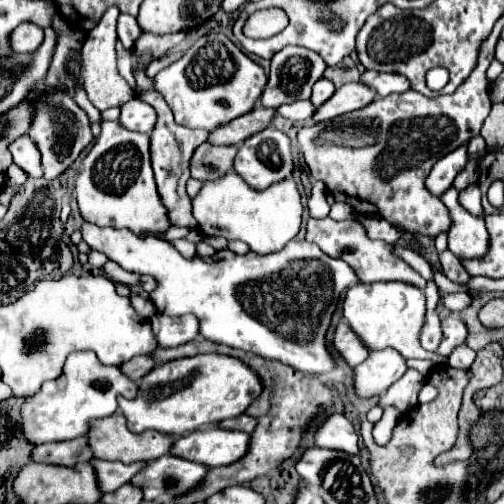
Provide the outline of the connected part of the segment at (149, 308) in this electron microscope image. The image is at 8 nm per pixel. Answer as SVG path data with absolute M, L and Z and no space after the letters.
M132 291L132 293L130 293L130 301L132 301L132 305L134 305L136 313L138 313L138 315L142 315L142 317L146 317L146 319L150 319L150 317L156 313L156 305L154 305L148 297L136 295L136 291Z

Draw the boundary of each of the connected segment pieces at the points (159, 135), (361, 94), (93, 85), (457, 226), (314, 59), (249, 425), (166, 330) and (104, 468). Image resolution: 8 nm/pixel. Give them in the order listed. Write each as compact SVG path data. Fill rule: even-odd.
M144 71L140 73L134 73L136 77L136 83L138 83L138 89L140 89L140 99L150 103L156 111L158 111L158 121L156 121L156 127L154 127L154 133L152 133L152 145L150 145L150 151L152 151L152 167L154 167L154 175L156 175L156 185L158 185L158 193L160 193L160 199L168 211L168 217L170 217L170 223L176 225L176 227L188 227L188 229L196 229L198 223L194 221L192 217L192 199L188 197L186 193L186 179L190 177L188 173L188 163L190 163L190 157L194 153L196 147L200 147L204 141L208 141L208 131L202 131L202 129L188 129L188 127L182 127L174 121L174 115L172 111L168 109L166 101L162 95L158 95L152 87L152 79L148 79L144 75Z
M346 83L340 89L336 89L336 93L314 111L312 119L314 121L330 121L338 115L362 109L374 99L376 99L376 93L370 87L360 85L360 83Z
M110 7L104 17L100 19L100 23L90 31L90 35L86 37L84 45L82 45L82 69L80 69L80 77L84 83L84 89L88 93L88 99L92 101L92 105L98 111L116 107L116 105L124 105L126 101L130 101L134 97L134 91L130 89L130 85L126 83L126 79L118 73L116 67L116 19L118 19L118 9Z
M442 199L442 203L452 213L452 227L448 233L448 249L458 259L482 257L486 245L490 245L490 235L486 233L484 219L470 215L458 205L458 199Z
M284 47L282 51L278 51L272 57L268 83L266 83L266 89L260 97L262 105L276 109L284 103L292 103L292 101L298 101L298 99L310 99L312 85L322 77L324 69L326 69L326 63L322 61L322 57L318 53L304 49L304 47Z
M242 413L240 417L234 417L234 419L226 419L226 421L220 421L216 423L216 427L222 427L222 429L238 429L238 431L244 431L244 433L252 433L254 427L256 427L256 419Z
M156 313L150 319L150 325L154 329L158 347L178 347L192 341L198 335L198 319L194 315L170 317Z
M94 459L90 465L94 465L94 471L98 471L98 483L104 493L116 491L118 487L130 483L130 479L144 467L144 463L114 463L114 461L102 461Z

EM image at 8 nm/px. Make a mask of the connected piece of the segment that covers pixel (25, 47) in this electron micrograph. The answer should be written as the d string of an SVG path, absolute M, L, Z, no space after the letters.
M34 23L18 25L10 35L10 43L16 53L34 53L34 49L42 45L42 41L44 41L44 33Z

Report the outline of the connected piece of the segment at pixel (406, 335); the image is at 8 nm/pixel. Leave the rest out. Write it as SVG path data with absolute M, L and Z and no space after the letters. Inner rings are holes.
M400 281L354 285L348 289L342 303L344 319L370 351L382 351L386 347L392 347L406 359L429 359L435 365L444 363L446 359L420 347L418 335L424 325L424 309L426 309L424 291Z

